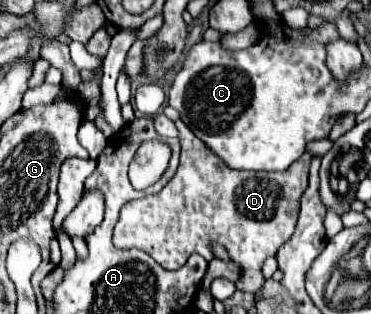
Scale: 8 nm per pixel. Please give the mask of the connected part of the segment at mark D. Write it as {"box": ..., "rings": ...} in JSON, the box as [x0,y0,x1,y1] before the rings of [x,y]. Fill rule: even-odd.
{"box":[113,125,313,293],"rings":[[[177,125],[177,129],[179,129],[179,141],[181,141],[181,159],[179,159],[177,173],[157,195],[149,195],[123,205],[119,221],[113,231],[113,243],[117,247],[125,247],[125,249],[135,247],[145,251],[165,269],[183,267],[193,253],[199,253],[205,257],[205,245],[217,243],[223,249],[227,249],[229,259],[241,271],[237,279],[237,289],[255,293],[265,283],[265,275],[261,273],[263,261],[267,257],[275,257],[277,249],[281,249],[281,245],[285,245],[285,241],[289,241],[289,237],[293,235],[293,229],[299,217],[299,199],[307,189],[309,163],[313,155],[305,151],[289,169],[279,173],[233,171],[225,167],[217,157],[213,157],[213,153],[205,149],[205,145],[197,141],[197,137],[185,125]]]}

